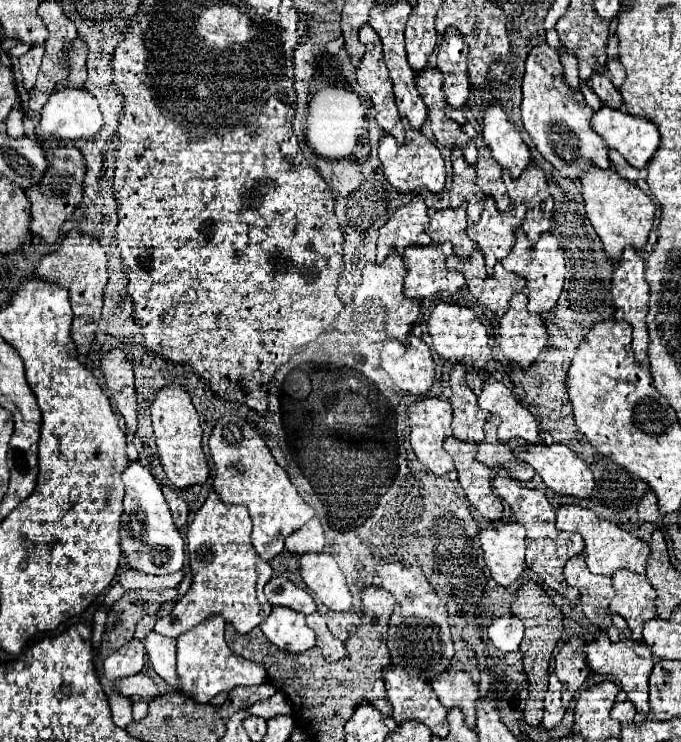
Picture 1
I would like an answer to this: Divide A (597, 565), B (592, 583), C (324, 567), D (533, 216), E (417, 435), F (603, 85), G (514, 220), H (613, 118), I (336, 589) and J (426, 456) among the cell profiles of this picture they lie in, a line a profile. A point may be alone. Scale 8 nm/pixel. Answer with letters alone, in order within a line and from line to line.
A
B
C I
D
E J
F
G
H

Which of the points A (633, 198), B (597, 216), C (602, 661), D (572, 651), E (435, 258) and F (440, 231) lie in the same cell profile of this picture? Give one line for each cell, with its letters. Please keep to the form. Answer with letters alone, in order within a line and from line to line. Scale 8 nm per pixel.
A B
C
D
E
F

